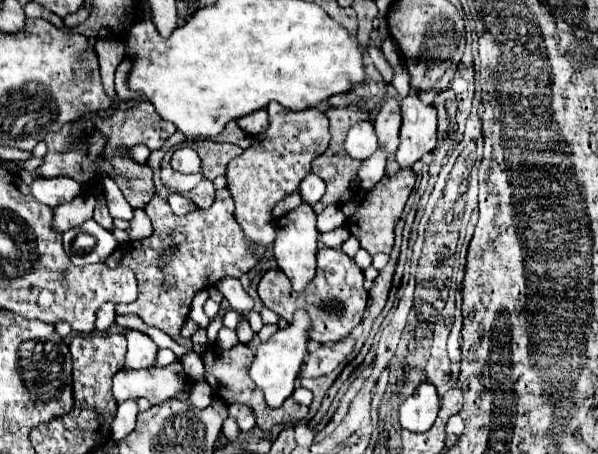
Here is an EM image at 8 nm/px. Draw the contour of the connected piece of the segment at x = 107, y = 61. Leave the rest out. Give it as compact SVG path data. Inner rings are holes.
M114 38L98 40L96 54L98 54L98 62L100 62L102 84L106 88L106 94L110 94L110 100L114 100L114 72L116 72L118 64L124 60L124 44Z

